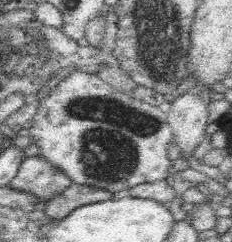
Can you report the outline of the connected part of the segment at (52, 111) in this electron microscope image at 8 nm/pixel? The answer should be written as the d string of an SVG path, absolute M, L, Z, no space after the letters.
M77 71L69 74L51 91L49 97L40 98L37 108L30 137L39 147L39 155L62 170L73 183L95 186L121 195L131 187L166 179L170 175L168 147L173 143L174 135L168 124L168 114L158 107L132 100L107 85L97 73Z

